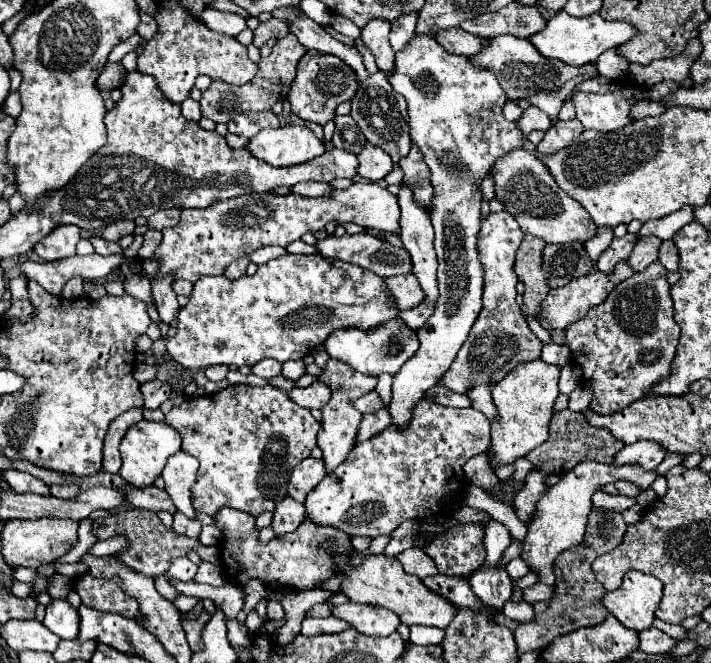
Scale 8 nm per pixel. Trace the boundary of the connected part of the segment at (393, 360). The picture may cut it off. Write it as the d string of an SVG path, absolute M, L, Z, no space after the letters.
M396 317L388 323L380 323L380 327L374 327L372 331L360 331L356 327L348 327L348 331L334 331L324 341L324 347L332 359L340 359L364 375L374 377L380 373L396 375L396 371L400 371L400 367L418 351L416 331L408 327L408 333L402 333L402 325L404 325L402 319Z

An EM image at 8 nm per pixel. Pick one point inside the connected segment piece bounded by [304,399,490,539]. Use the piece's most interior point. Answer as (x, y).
(398, 475)

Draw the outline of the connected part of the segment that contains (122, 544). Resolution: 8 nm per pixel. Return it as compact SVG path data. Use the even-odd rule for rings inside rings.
M116 535L116 537L110 537L106 541L98 541L88 553L92 553L92 555L114 555L120 551L122 553L128 551L128 547L130 547L128 539L124 535Z

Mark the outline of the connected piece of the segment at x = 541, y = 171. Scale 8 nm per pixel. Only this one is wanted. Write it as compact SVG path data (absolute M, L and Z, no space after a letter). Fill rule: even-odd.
M524 149L510 151L506 157L500 157L492 167L492 179L494 179L494 191L496 199L504 205L508 213L518 221L520 229L524 233L536 235L544 239L546 243L570 243L570 241L582 241L586 243L596 235L596 227L584 207L564 195L556 181L552 179L546 165L532 153Z

